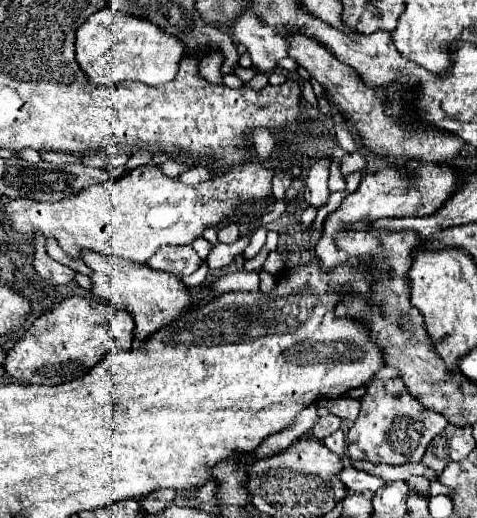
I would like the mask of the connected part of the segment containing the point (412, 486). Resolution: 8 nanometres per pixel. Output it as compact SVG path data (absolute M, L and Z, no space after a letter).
M411 476L409 480L405 480L405 484L411 492L417 492L419 496L429 496L429 480L423 476Z

